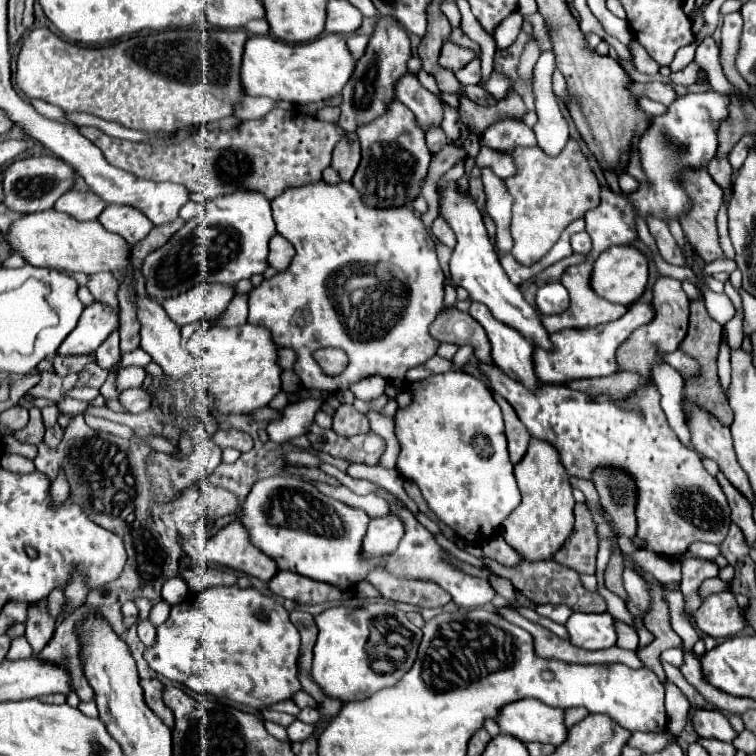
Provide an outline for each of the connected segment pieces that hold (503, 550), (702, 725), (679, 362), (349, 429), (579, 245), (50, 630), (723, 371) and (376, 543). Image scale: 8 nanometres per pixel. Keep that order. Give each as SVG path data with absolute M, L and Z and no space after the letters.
M500 534L492 536L490 540L486 540L486 542L482 544L482 550L484 550L484 554L486 554L488 558L492 558L492 560L496 560L496 562L502 562L504 566L508 566L508 564L520 564L520 562L522 562L520 554L518 554L516 550L512 550L512 548L504 542L504 538L502 538Z
M694 710L692 724L700 738L716 738L722 742L732 742L736 736L736 732L732 730L732 726L728 724L726 716L720 710L716 710L716 712Z
M678 350L664 354L663 360L682 374L694 374L694 370L698 370L698 362L694 362L692 358L686 358L686 354L678 354Z
M342 404L332 416L332 430L336 434L366 434L370 430L370 422L364 412L358 412L352 404Z
M586 232L574 234L570 238L570 244L572 244L574 254L590 254L590 250L592 250L592 242L590 242L590 236Z
M46 600L36 602L34 606L28 608L28 622L26 622L26 640L30 642L34 654L38 654L52 638L54 634L54 620L50 618L46 610Z
M727 341L720 342L717 369L722 393L727 395L731 382L730 346Z
M388 512L382 518L374 518L364 538L364 556L376 558L390 554L392 550L398 548L402 536L404 536L404 524L396 514Z

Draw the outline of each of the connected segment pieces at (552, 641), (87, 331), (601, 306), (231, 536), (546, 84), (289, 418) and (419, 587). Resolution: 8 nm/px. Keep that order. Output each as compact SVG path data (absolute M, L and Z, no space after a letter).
M510 606L498 608L498 614L502 614L508 622L514 622L514 624L522 626L524 630L528 630L534 636L536 654L542 656L542 658L558 658L558 660L564 660L564 662L570 662L570 664L612 664L612 662L620 662L620 664L626 664L630 668L644 666L634 650L622 650L618 646L612 646L612 648L606 648L606 650L590 652L590 650L584 650L584 648L570 644L568 640L558 638L548 628L526 620L524 616L520 616Z
M92 302L84 308L84 314L78 320L78 326L66 336L58 348L60 356L68 352L96 352L96 348L118 330L118 312L104 302Z
M576 264L576 266L570 266L564 271L560 278L560 282L565 286L570 295L569 308L560 315L548 315L544 316L540 314L542 324L546 330L552 332L558 332L558 330L564 330L565 328L586 328L586 326L598 326L598 324L606 324L606 322L612 322L612 320L618 320L622 314L626 314L628 306L622 306L622 304L610 304L608 300L600 298L592 286L590 286L590 274L592 274L592 264Z
M240 520L218 530L202 548L202 556L210 562L256 576L262 582L268 582L278 572L278 564L252 544L250 534Z
M548 50L540 54L534 68L534 94L536 94L536 114L538 124L534 134L538 146L548 156L558 156L568 142L568 122L564 120L560 106L552 94L552 72L556 68L554 54Z
M312 398L288 404L284 408L284 416L278 422L270 422L266 426L268 440L280 444L280 442L286 442L288 438L304 436L306 426L314 422L314 414L320 406L322 406L322 400L312 400Z
M382 568L374 570L368 580L382 592L384 598L394 600L394 602L414 604L420 608L438 608L452 600L446 590L442 590L440 586L434 586L432 582L398 580L394 576L386 574L386 570L382 570Z

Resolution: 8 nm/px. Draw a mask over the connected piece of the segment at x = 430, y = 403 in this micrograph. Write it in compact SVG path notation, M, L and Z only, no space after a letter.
M464 372L432 374L430 378L410 386L414 390L412 404L404 410L398 410L394 416L396 436L402 448L396 468L404 478L420 486L428 506L458 536L468 542L482 542L492 536L496 528L500 528L500 524L520 502L520 492L512 472L514 468L508 460L502 410L494 402L490 390L478 378Z

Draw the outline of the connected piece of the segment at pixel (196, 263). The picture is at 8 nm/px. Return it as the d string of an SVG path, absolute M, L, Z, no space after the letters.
M240 190L220 196L220 226L206 220L200 226L196 226L196 222L188 222L174 238L170 238L170 242L166 242L166 246L146 256L142 264L146 290L152 298L162 302L164 298L190 290L198 282L236 284L252 274L262 274L268 268L268 242L274 234L276 224L272 218L270 200L264 194Z

